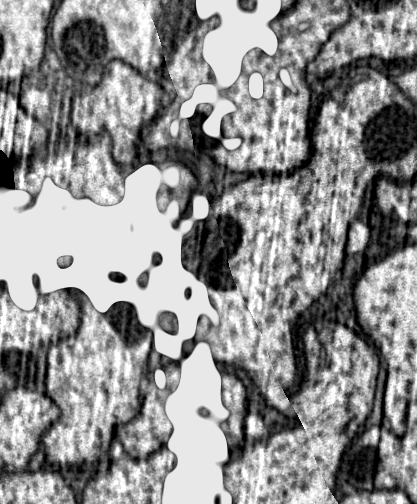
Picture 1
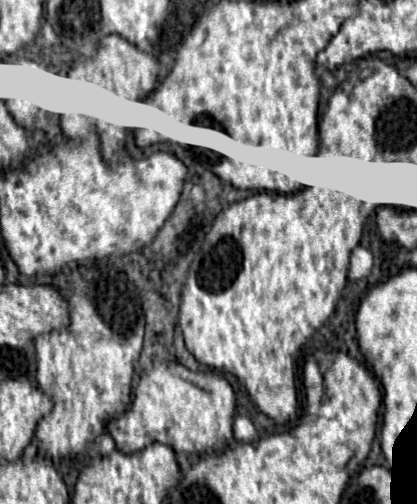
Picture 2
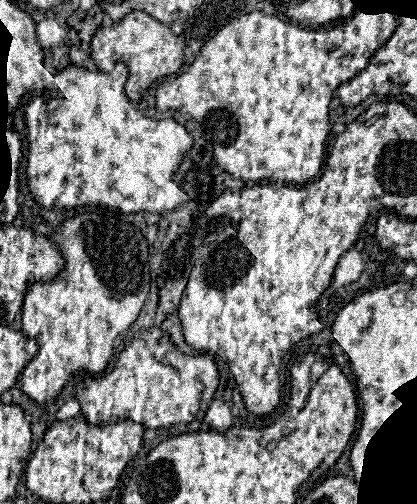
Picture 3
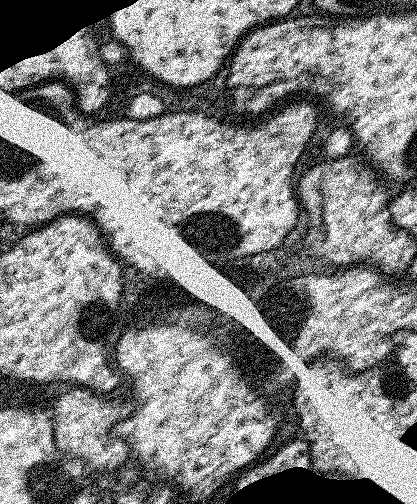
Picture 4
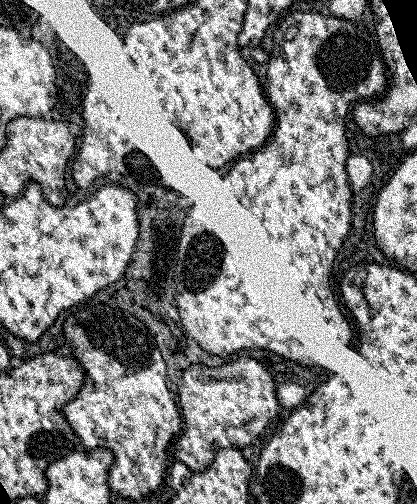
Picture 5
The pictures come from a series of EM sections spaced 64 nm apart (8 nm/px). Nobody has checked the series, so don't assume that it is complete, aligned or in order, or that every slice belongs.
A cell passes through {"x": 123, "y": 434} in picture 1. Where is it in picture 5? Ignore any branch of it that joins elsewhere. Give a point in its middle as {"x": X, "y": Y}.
{"x": 228, "y": 406}

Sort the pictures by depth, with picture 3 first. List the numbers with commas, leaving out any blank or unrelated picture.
3, 4, 5, 2, 1

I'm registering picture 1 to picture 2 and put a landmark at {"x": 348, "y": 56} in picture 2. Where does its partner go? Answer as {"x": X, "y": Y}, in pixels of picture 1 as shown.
{"x": 338, "y": 63}

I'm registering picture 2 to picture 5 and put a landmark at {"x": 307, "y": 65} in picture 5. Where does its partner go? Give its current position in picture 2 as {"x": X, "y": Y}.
{"x": 365, "y": 110}

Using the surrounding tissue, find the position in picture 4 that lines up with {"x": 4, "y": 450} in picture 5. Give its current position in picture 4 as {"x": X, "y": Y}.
{"x": 403, "y": 417}

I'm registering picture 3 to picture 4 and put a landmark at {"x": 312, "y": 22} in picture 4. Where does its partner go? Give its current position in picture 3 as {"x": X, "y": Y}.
{"x": 327, "y": 464}

